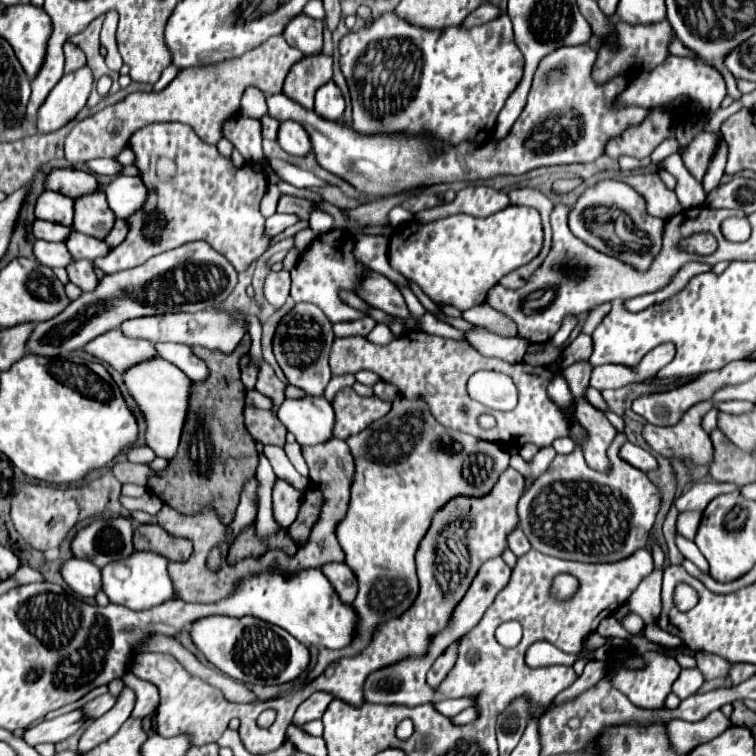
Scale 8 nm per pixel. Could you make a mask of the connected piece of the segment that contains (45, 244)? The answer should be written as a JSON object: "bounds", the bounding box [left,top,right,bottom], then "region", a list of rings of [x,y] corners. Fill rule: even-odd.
{"bounds":[35,241,75,269],"region":[[[37,241],[35,243],[35,257],[39,263],[43,263],[51,269],[67,267],[75,261],[71,257],[69,249],[65,247],[65,243],[49,243],[49,241]]]}

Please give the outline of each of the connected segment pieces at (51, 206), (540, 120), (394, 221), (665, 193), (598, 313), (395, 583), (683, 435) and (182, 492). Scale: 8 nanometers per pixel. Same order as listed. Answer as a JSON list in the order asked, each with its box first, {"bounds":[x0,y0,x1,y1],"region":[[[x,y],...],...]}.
[{"bounds":[35,191,75,227],"region":[[[45,191],[35,205],[35,215],[37,219],[43,221],[53,221],[53,223],[61,223],[71,227],[73,223],[73,207],[75,207],[75,199],[59,195],[55,191]]]},{"bounds":[267,45,647,199],"region":[[[589,45],[561,47],[559,51],[553,51],[547,55],[547,59],[543,59],[543,63],[539,63],[525,109],[505,139],[483,147],[471,147],[463,143],[463,147],[445,151],[439,159],[429,159],[425,141],[421,139],[393,139],[393,135],[365,137],[347,125],[319,117],[315,111],[303,111],[303,107],[291,103],[291,99],[281,93],[267,97],[269,117],[277,119],[279,123],[301,123],[313,141],[317,163],[323,169],[343,177],[371,199],[389,197],[393,193],[421,185],[477,181],[495,175],[523,175],[545,165],[589,163],[603,155],[607,139],[617,137],[633,123],[641,123],[647,115],[647,109],[641,107],[613,111],[611,103],[615,95],[623,91],[629,77],[623,75],[619,79],[611,79],[605,85],[595,85],[591,79],[595,55],[597,53],[591,51]]]},{"bounds":[389,205,413,227],"region":[[[397,205],[395,209],[391,209],[391,213],[389,213],[389,219],[391,219],[391,225],[393,225],[393,227],[397,227],[399,223],[409,221],[411,217],[413,217],[413,213],[409,213],[407,209],[403,209],[401,205]]]},{"bounds":[619,175,683,219],"region":[[[635,175],[635,177],[619,177],[619,181],[629,183],[639,191],[647,201],[647,211],[651,215],[659,215],[663,219],[669,219],[671,215],[683,211],[683,205],[679,203],[677,195],[665,187],[665,183],[659,179],[659,175]]]},{"bounds":[583,303,611,333],"region":[[[603,303],[603,305],[599,305],[599,307],[595,307],[591,313],[589,313],[589,317],[587,317],[587,321],[585,321],[585,327],[583,327],[583,333],[593,333],[595,331],[595,327],[603,321],[603,317],[607,315],[611,311],[611,303]]]},{"bounds":[337,397,509,657],"region":[[[403,397],[393,401],[393,409],[387,413],[387,417],[377,419],[361,433],[351,435],[347,445],[355,455],[355,479],[351,485],[351,507],[343,523],[337,527],[337,539],[345,551],[345,563],[353,569],[359,581],[359,593],[353,601],[353,607],[359,609],[363,623],[359,623],[359,635],[355,635],[355,643],[341,651],[347,653],[345,657],[353,657],[369,647],[381,623],[401,617],[419,595],[415,553],[431,527],[433,515],[451,499],[489,495],[499,475],[509,467],[509,453],[505,453],[495,443],[481,441],[467,433],[439,425],[427,403],[407,401]]]},{"bounds":[643,401,713,465],"region":[[[711,401],[693,405],[677,425],[657,427],[647,423],[643,427],[643,439],[647,445],[667,459],[689,459],[693,465],[709,465],[713,459],[713,445],[701,421],[711,409]]]},{"bounds":[149,339,257,525],"region":[[[243,339],[239,347],[235,349],[235,355],[223,355],[219,351],[207,351],[201,347],[195,347],[195,355],[199,355],[207,367],[211,369],[211,379],[207,383],[195,383],[195,399],[191,399],[191,415],[187,415],[187,427],[183,429],[183,439],[179,445],[179,451],[173,461],[169,461],[169,467],[161,471],[157,477],[149,479],[149,491],[155,493],[165,505],[173,507],[175,511],[183,515],[197,515],[199,511],[213,509],[223,525],[227,525],[235,509],[239,505],[239,493],[243,487],[243,481],[255,475],[257,469],[257,449],[255,449],[255,439],[245,427],[245,385],[241,383],[239,375],[239,359],[249,353],[251,339]]]}]

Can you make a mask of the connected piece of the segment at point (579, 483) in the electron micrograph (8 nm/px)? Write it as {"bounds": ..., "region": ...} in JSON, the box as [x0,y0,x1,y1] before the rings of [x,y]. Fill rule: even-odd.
{"bounds":[519,421,661,563],"region":[[[576,421],[571,422],[570,438],[575,443],[573,453],[569,455],[557,455],[549,469],[537,477],[531,487],[525,491],[525,495],[519,501],[519,527],[527,535],[529,543],[533,549],[559,557],[559,559],[569,559],[569,561],[583,561],[583,563],[609,563],[609,561],[619,561],[629,557],[633,551],[645,547],[649,539],[649,531],[655,523],[655,517],[661,507],[661,495],[659,489],[649,481],[649,477],[639,471],[637,467],[629,465],[619,457],[619,449],[627,441],[623,433],[617,433],[615,441],[609,447],[609,459],[613,469],[603,475],[599,471],[593,471],[585,459],[583,459],[583,449],[580,446],[580,438],[586,436],[586,431]]]}

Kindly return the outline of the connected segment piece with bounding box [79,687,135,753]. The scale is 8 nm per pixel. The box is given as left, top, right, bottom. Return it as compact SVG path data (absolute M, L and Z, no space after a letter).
M125 687L125 691L117 697L117 705L111 711L107 711L107 715L87 725L85 733L79 739L79 751L81 753L91 751L99 743L111 739L121 729L121 725L131 717L133 705L135 705L135 693L129 687Z

